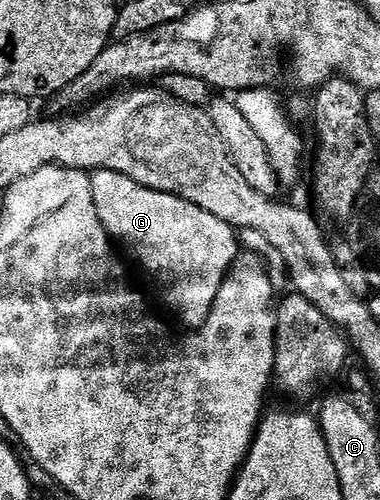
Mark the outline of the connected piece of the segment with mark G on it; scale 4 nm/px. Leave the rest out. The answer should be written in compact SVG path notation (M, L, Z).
M92 170L90 176L93 204L107 233L120 247L128 246L132 256L163 281L167 306L187 325L184 327L203 326L228 270L238 259L236 227L209 216L197 204L145 188L116 170Z

